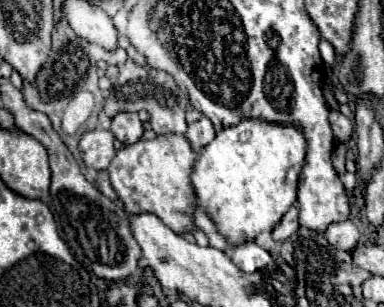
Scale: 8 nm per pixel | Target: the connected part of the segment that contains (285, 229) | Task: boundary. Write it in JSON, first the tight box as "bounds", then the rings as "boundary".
{"bounds":[272,204,298,240],"boundary":[[[296,204],[282,216],[282,220],[280,220],[280,224],[272,230],[272,238],[274,240],[286,240],[290,234],[294,234],[296,230],[298,230],[298,208],[296,208]]]}

